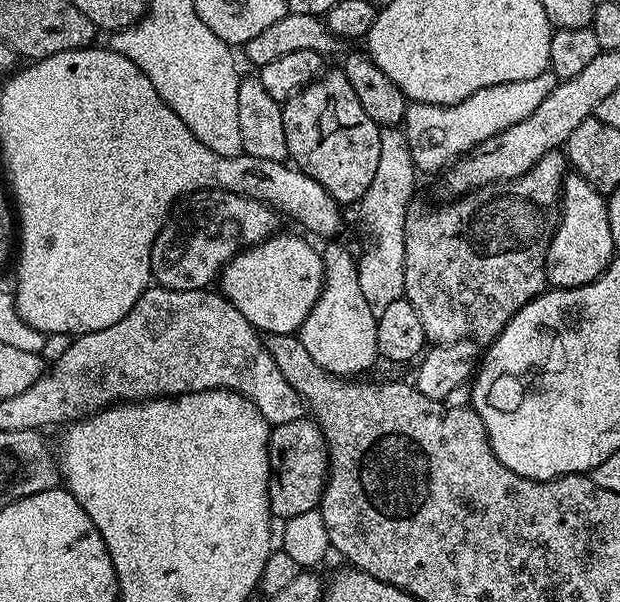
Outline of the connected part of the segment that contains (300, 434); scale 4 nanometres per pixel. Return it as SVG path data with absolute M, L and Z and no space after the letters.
M303 417L296 421L284 421L279 427L271 426L268 441L270 454L270 513L275 520L285 521L300 517L300 513L315 510L321 504L322 494L326 488L326 478L330 472L330 454L324 433L313 418Z

